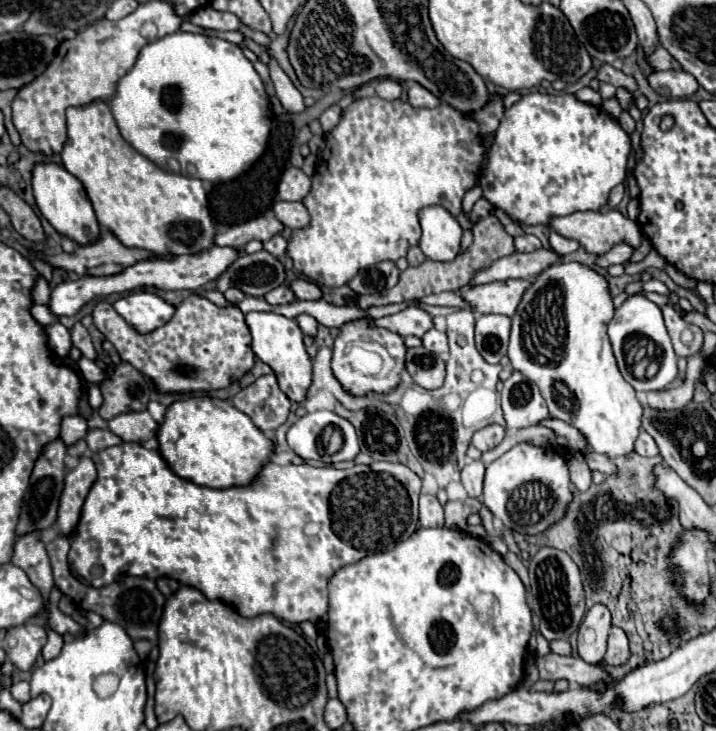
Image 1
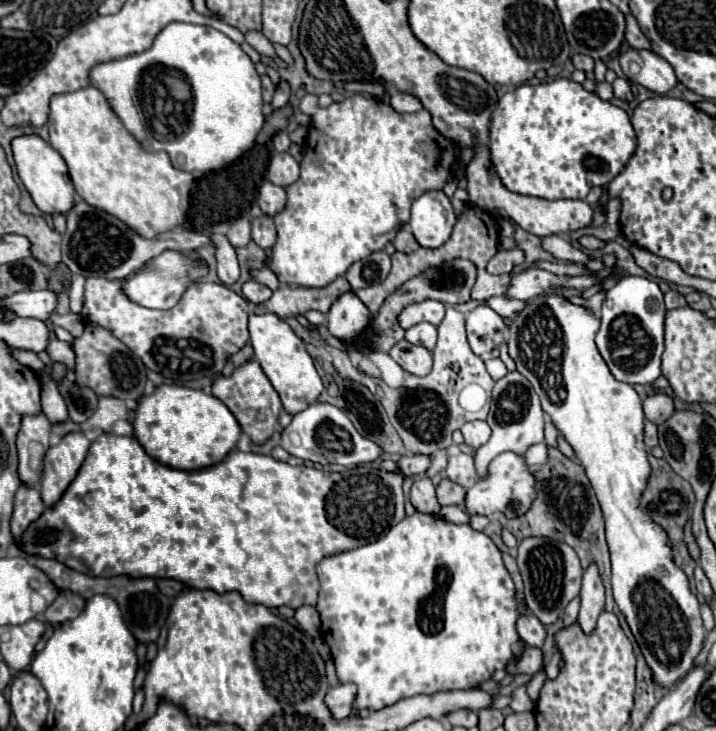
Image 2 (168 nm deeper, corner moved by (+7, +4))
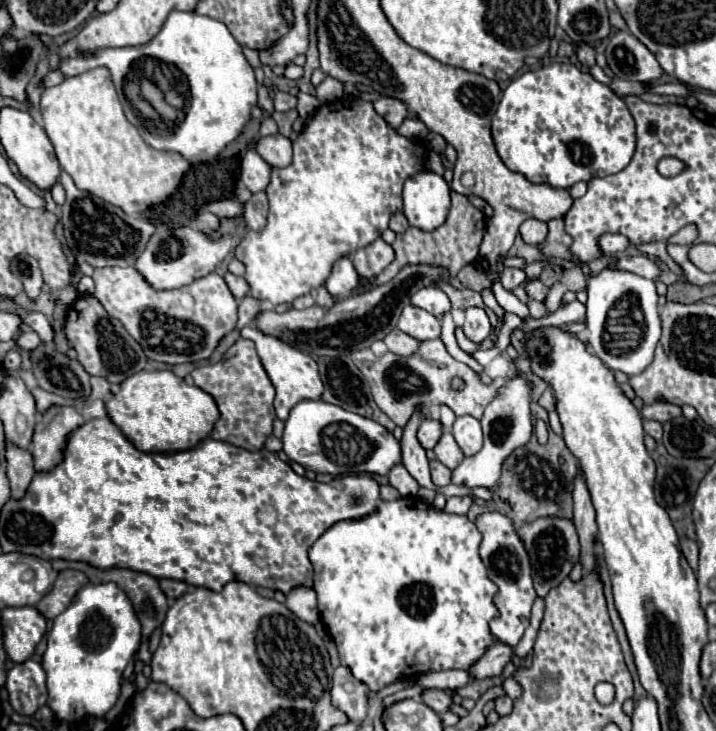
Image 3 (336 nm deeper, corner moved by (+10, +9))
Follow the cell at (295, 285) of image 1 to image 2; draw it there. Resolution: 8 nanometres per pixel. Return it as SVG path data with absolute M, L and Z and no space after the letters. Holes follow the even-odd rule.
M259 269L259 271L253 271L251 273L253 275L253 279L255 281L259 281L259 283L263 283L263 285L267 285L269 289L279 289L279 279L277 279L277 275L271 271L271 269Z

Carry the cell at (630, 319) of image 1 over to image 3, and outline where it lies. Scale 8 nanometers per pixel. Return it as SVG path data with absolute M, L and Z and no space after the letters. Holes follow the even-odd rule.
M604 268L598 276L588 278L588 344L594 354L610 368L626 376L640 374L654 358L654 348L660 338L658 294L654 280L642 278L626 270Z

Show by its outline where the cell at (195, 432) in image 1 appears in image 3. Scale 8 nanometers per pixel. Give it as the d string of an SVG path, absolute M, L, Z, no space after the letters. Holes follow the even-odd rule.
M140 370L130 374L120 382L120 390L110 396L106 410L120 432L142 452L190 450L212 432L218 420L218 408L210 394L198 390L198 386L190 386L186 380L168 370Z

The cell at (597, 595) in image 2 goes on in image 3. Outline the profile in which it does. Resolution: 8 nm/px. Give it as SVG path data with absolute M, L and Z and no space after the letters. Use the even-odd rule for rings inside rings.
M578 472L574 478L574 490L572 490L572 500L574 500L574 524L580 536L580 544L582 544L582 554L580 554L580 562L584 564L584 572L594 570L594 538L596 538L596 510L590 502L590 494L584 482L584 476Z

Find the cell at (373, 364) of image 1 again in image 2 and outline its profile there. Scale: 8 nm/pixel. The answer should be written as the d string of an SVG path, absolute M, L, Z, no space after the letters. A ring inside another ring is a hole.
M341 295L327 313L327 329L333 337L343 341L347 349L369 353L373 351L371 343L365 341L365 335L373 323L373 313L353 295Z

